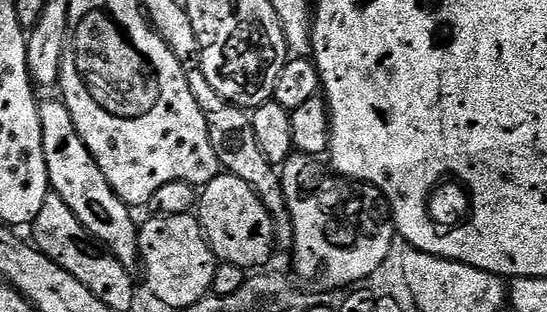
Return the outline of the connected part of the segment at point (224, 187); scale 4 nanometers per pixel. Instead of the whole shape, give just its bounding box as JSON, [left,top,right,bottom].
[198,172,277,268]

